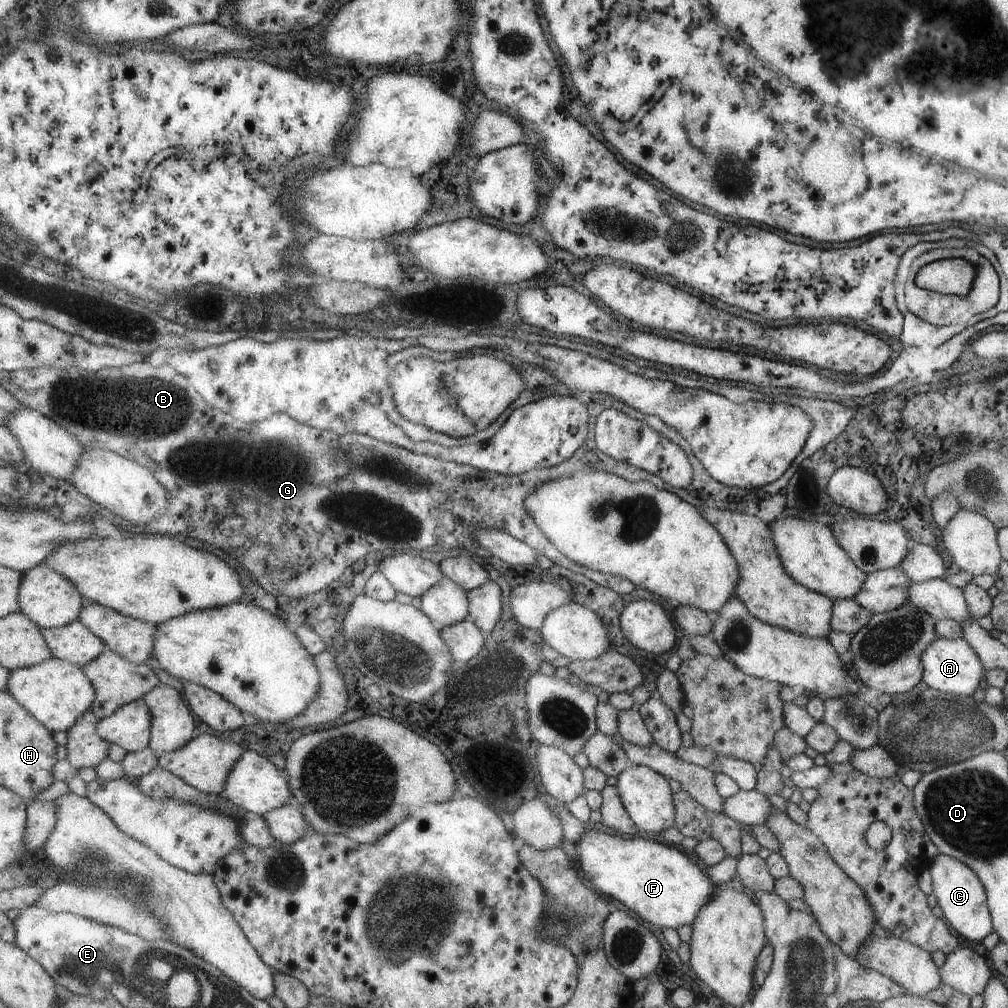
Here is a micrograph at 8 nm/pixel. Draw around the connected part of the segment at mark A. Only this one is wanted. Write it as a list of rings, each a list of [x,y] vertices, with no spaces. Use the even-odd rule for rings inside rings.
[[[935,638],[931,644],[927,644],[921,655],[921,666],[923,666],[921,680],[927,687],[943,694],[965,696],[965,698],[972,698],[974,691],[979,687],[984,671],[973,648],[963,638]]]

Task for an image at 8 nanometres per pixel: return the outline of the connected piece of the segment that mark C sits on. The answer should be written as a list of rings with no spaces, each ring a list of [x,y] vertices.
[[[938,853],[929,860],[928,868],[931,876],[932,894],[937,899],[941,917],[959,936],[967,940],[981,942],[993,931],[986,895],[977,876],[960,861]]]

